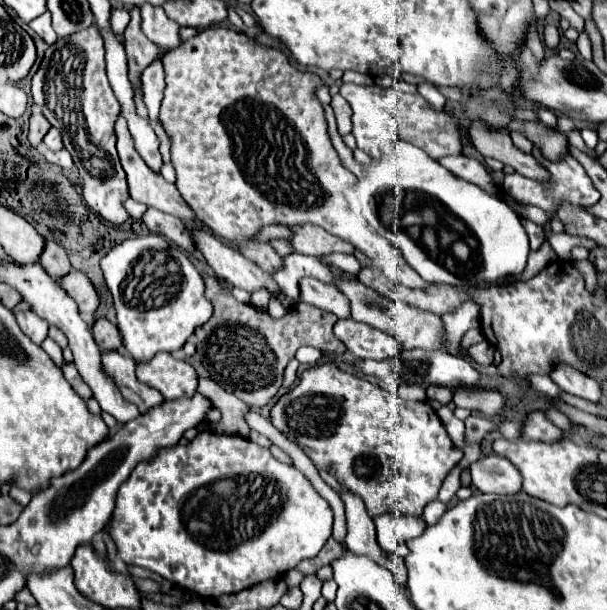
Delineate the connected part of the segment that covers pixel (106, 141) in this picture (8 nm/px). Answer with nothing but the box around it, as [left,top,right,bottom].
[31,25,131,225]

